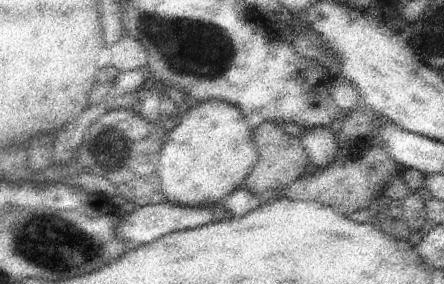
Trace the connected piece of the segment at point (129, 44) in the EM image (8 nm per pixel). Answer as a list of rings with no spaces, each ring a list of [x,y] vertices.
[[[124,35],[112,48],[112,66],[119,71],[130,72],[148,67],[146,48],[131,36]]]

